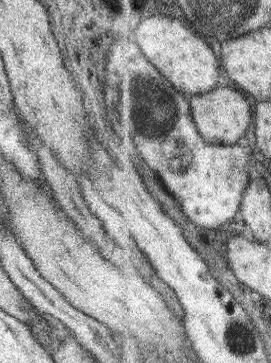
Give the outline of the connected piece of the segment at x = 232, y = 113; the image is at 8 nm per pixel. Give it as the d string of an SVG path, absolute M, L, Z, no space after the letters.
M227 86L213 90L211 94L199 94L193 96L193 110L195 110L195 118L197 124L201 126L201 132L207 141L216 145L236 145L245 142L249 128L255 122L255 112L253 112L253 104L247 98L246 91L242 89L233 90Z

